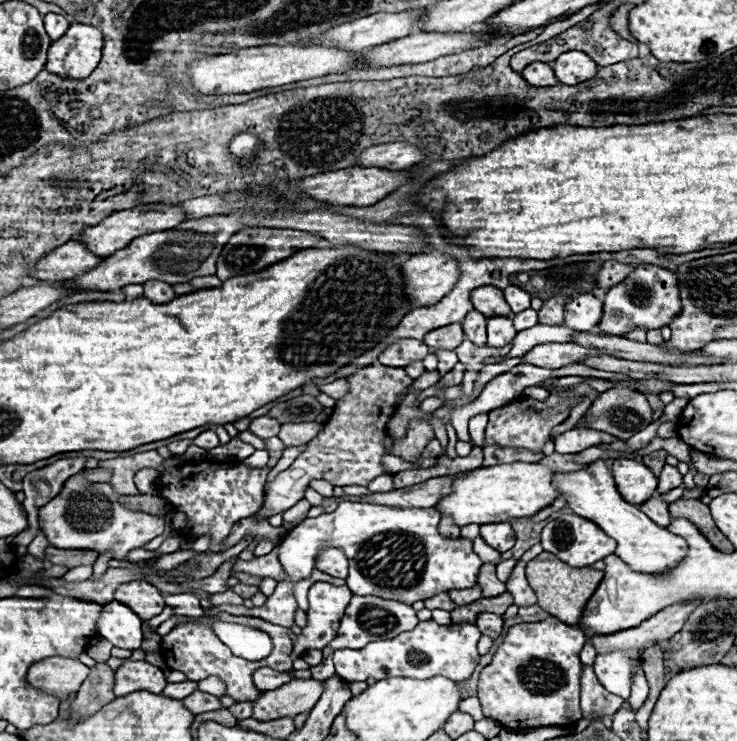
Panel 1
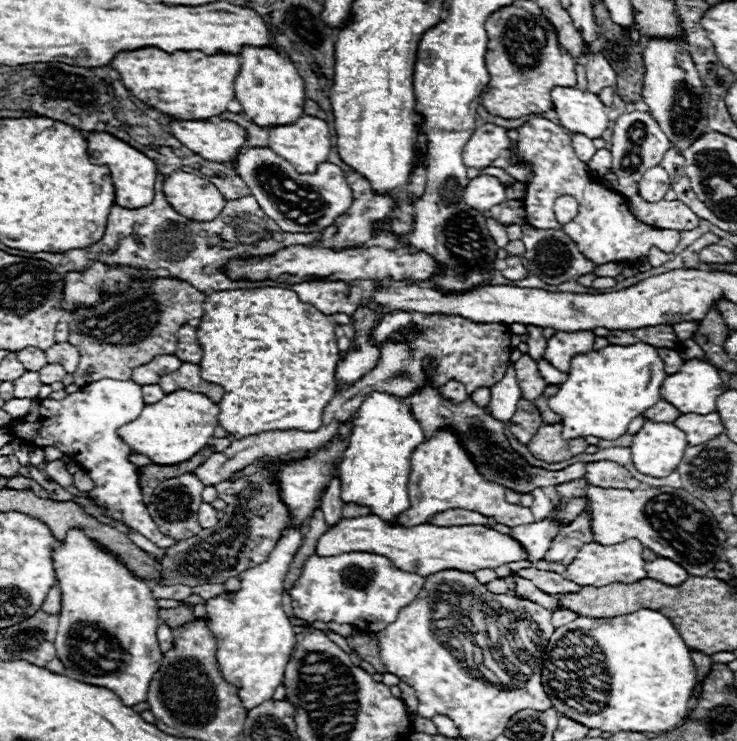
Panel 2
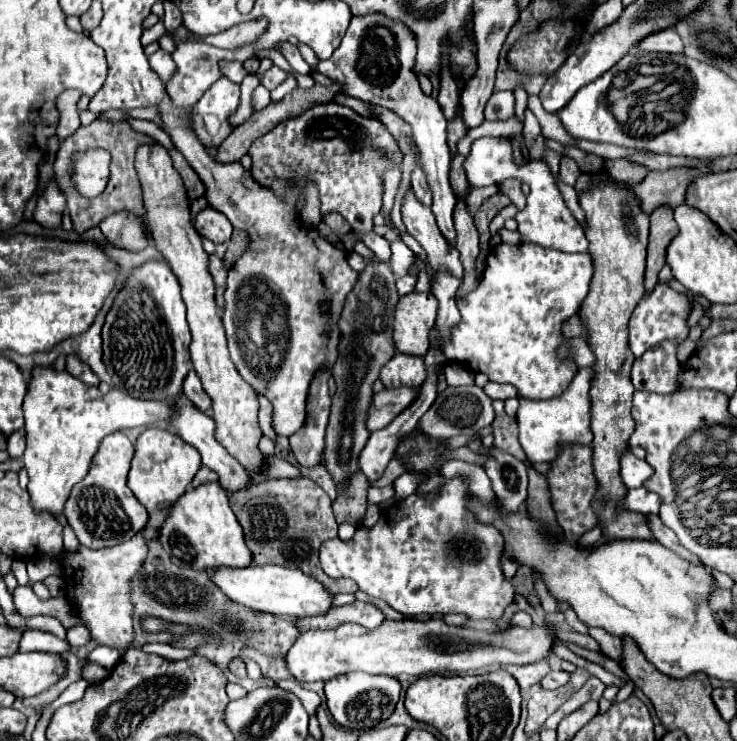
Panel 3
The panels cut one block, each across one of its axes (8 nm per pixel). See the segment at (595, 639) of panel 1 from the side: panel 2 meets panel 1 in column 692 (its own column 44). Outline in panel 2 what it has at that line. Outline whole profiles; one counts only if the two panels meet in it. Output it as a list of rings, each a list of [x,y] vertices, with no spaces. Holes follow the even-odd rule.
[[[54,584],[46,596],[46,602],[42,604],[42,610],[48,610],[48,614],[58,614],[62,608],[62,592],[60,586]]]

